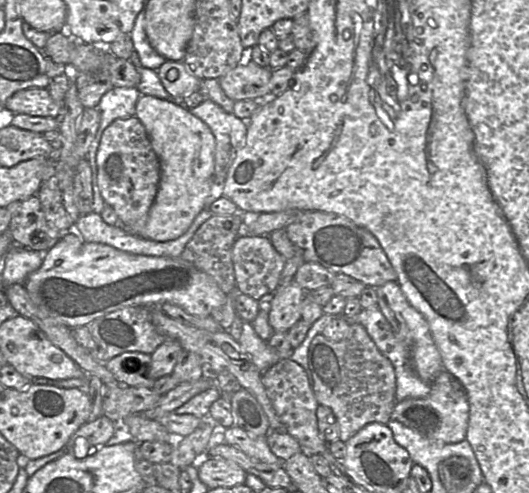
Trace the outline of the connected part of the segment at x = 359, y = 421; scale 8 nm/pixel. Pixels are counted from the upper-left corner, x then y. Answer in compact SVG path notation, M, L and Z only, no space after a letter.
M350 324L348 335L339 342L318 334L310 344L308 358L314 395L320 405L334 412L341 441L345 443L369 423L388 424L397 403L395 370L363 325Z

